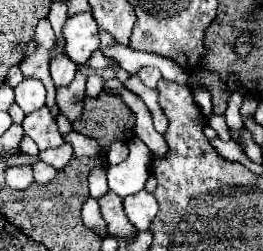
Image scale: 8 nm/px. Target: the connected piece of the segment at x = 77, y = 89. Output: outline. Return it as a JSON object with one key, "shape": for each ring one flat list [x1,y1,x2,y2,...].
{"shape":[[78,71,74,81,66,87,56,87,56,103,60,113,70,121,78,121,82,115,82,99,84,99,84,85,86,77]]}

